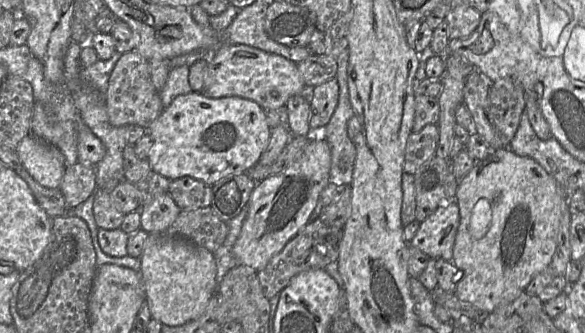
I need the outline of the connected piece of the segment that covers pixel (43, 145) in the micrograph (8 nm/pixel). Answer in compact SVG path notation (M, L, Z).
M29 134L16 150L21 164L36 182L46 188L59 188L66 171L61 150Z

